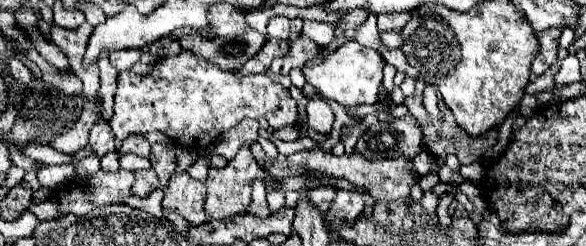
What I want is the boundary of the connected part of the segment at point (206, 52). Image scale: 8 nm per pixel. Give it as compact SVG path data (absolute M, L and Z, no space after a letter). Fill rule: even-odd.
M249 30L245 36L221 36L215 40L205 40L191 34L181 38L181 46L191 48L195 54L215 62L223 70L237 70L263 48L265 40L267 34L257 30Z

